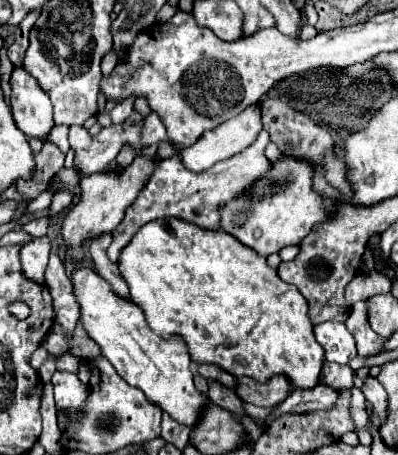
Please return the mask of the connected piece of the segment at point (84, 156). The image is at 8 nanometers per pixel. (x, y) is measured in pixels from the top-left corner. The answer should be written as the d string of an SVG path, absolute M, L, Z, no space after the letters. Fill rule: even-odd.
M134 112L126 122L102 128L96 136L88 134L84 126L70 126L70 148L74 150L74 168L78 168L78 172L82 172L84 178L104 170L126 142L142 150L142 124L144 116Z

